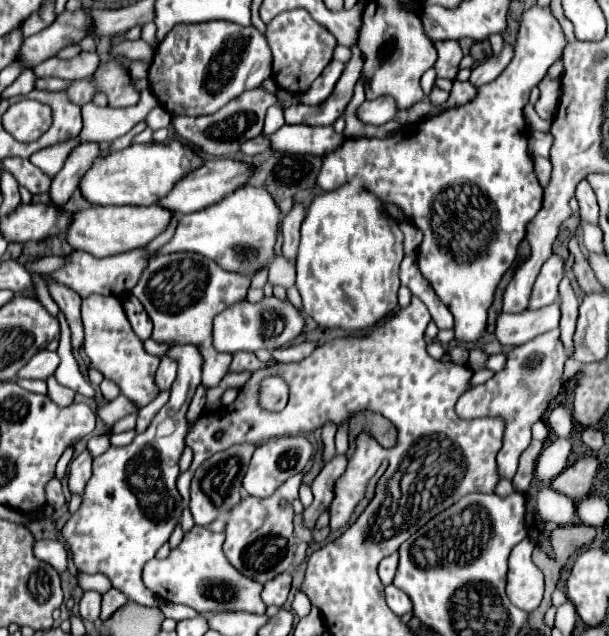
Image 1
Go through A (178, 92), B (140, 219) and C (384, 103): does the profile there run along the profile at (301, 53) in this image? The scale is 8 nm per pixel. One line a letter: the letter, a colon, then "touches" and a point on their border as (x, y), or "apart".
A: touches (271, 55)
B: apart
C: apart

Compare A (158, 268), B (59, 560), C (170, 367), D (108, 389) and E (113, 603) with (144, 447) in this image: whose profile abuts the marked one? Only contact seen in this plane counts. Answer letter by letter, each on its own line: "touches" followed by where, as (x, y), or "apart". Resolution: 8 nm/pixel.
A: touches (200, 353)
B: touches (66, 547)
C: touches (177, 369)
D: apart
E: touches (120, 591)

